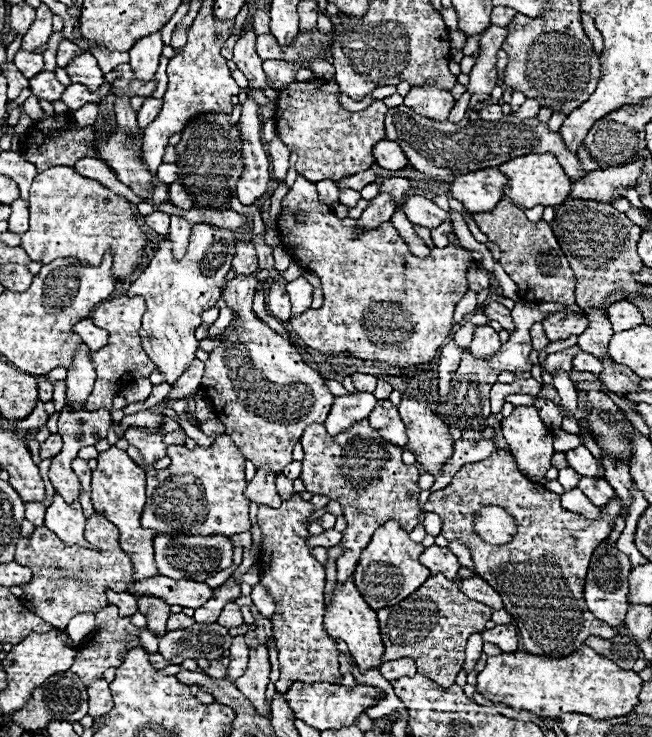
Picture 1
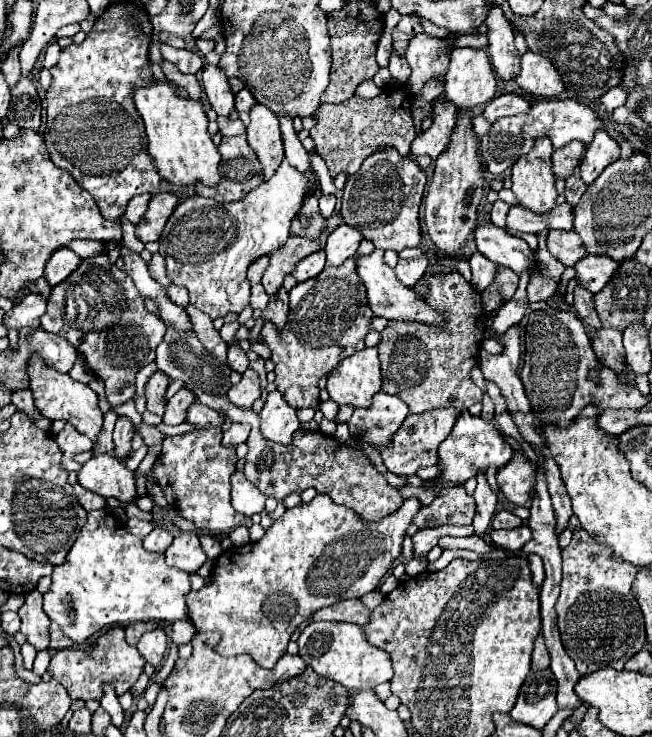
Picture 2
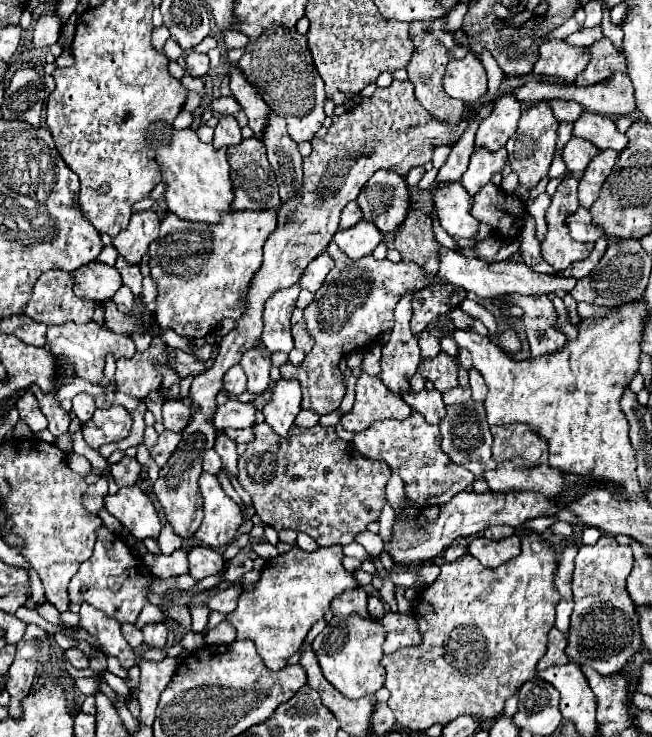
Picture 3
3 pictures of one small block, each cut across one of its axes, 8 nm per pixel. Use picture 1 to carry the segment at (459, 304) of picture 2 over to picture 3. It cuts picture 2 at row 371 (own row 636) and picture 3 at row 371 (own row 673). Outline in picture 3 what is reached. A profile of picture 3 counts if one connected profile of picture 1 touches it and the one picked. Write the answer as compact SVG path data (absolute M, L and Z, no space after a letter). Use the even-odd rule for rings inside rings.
M436 358L436 360L422 360L420 372L426 380L434 384L436 390L446 392L458 386L458 358Z

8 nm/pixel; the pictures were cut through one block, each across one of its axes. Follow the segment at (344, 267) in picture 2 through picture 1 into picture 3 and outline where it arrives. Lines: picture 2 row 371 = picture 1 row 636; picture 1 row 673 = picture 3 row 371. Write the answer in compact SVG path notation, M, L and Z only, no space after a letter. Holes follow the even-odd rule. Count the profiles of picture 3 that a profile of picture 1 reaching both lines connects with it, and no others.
M334 242L326 246L326 254L332 256L336 266L330 270L326 282L318 288L314 302L304 308L304 320L310 336L314 338L314 348L310 354L306 354L300 366L290 362L280 366L282 378L300 380L302 408L314 410L320 416L334 412L344 398L342 374L338 368L340 360L348 352L366 348L378 340L380 334L394 326L394 306L404 292L420 290L432 284L426 280L422 268L414 262L390 262L388 258L376 260L374 256L350 260Z

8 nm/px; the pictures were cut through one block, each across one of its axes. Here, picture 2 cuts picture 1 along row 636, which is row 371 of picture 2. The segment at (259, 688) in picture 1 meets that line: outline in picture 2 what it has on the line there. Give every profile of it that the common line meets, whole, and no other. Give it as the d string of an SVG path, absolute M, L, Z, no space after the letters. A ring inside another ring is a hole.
M246 370L242 374L242 380L230 388L228 392L228 400L236 406L242 406L242 408L250 408L254 404L254 400L260 398L260 378L254 370Z

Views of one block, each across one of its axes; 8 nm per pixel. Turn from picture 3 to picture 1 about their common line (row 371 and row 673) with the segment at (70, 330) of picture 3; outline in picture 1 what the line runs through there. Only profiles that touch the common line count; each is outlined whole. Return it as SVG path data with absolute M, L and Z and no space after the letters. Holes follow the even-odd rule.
M110 604L102 612L96 612L96 630L90 636L90 640L76 650L74 664L72 664L70 670L76 676L80 676L84 686L90 686L94 680L100 680L104 676L106 668L112 668L112 666L118 668L124 662L130 648L140 648L142 646L142 642L138 638L138 632L140 632L140 628L134 626L128 616L118 616L118 608L114 608Z

